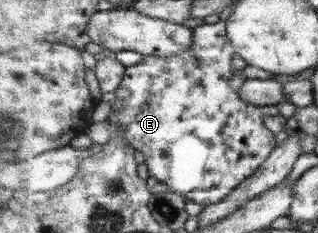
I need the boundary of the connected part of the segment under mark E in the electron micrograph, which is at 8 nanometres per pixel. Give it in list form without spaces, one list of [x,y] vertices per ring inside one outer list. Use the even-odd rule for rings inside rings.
[[[219,20],[217,23],[211,25],[203,24],[201,26],[193,28],[193,43],[190,50],[186,52],[171,56],[144,56],[141,62],[138,62],[132,66],[127,66],[126,73],[123,75],[121,85],[115,92],[115,101],[111,104],[110,119],[114,123],[120,123],[124,127],[124,138],[140,151],[145,157],[146,167],[151,177],[161,183],[165,183],[170,191],[178,193],[179,195],[185,196],[188,200],[198,203],[203,208],[208,205],[213,205],[223,201],[231,192],[237,187],[240,187],[248,177],[251,177],[260,167],[268,160],[268,157],[272,155],[273,150],[278,146],[275,141],[275,133],[269,130],[269,127],[265,125],[265,117],[267,115],[282,115],[280,109],[276,106],[266,105],[258,106],[253,105],[253,102],[245,101],[241,97],[239,89],[233,89],[231,87],[231,77],[233,77],[233,55],[235,55],[236,49],[232,44],[232,39],[228,35],[228,25],[226,21]]]

